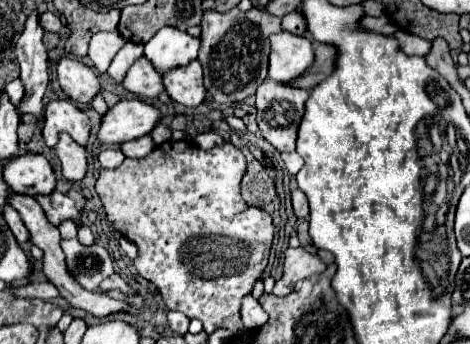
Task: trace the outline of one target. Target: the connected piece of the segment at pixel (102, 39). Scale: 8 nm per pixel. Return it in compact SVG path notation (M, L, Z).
M97 33L95 37L91 37L91 45L89 45L89 59L95 63L95 67L99 71L107 71L113 57L117 55L117 51L125 45L127 41L117 33Z

